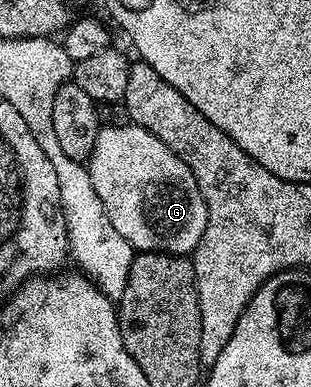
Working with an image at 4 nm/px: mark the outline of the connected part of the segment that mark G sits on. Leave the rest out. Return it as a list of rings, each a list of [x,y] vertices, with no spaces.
[[[130,123],[125,126],[103,126],[95,138],[87,167],[91,182],[103,201],[103,210],[111,218],[111,226],[137,252],[164,252],[166,256],[188,257],[199,246],[203,230],[207,230],[207,204],[199,190],[195,174],[169,147],[151,130]]]

